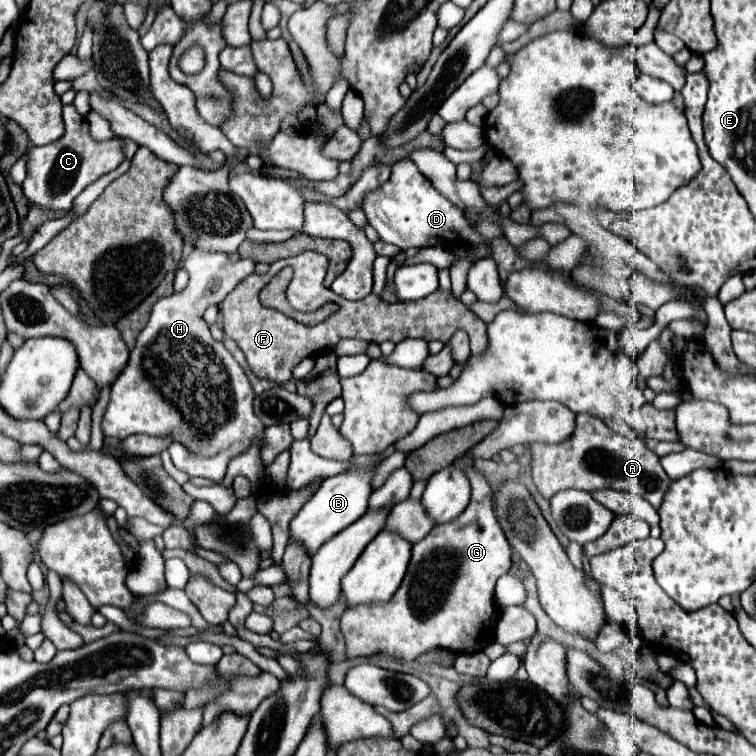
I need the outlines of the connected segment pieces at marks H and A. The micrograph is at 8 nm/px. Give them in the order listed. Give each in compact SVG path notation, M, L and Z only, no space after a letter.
M197 246L191 250L183 266L191 274L189 286L179 294L157 300L157 304L153 306L151 318L139 334L125 370L111 388L111 400L101 424L103 434L119 440L131 434L169 436L173 442L183 444L191 454L203 458L211 458L227 450L235 442L263 446L265 428L263 422L251 410L251 384L243 368L227 352L227 348L221 342L213 340L203 320L203 314L211 304L219 304L237 286L237 282L245 280L249 274L255 272L255 262L249 258L239 258L233 262L225 252L207 252L199 250Z
M589 414L577 416L575 434L563 444L531 444L529 448L531 448L531 476L535 488L547 500L567 488L585 492L613 488L645 496L645 500L651 502L653 508L659 508L671 484L671 478L659 464L659 456L651 452L641 440L625 438L613 432L605 422Z

